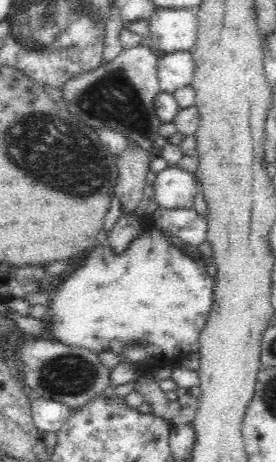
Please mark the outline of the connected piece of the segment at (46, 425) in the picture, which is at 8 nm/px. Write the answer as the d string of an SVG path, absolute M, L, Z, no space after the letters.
M40 397L31 401L32 421L42 434L49 431L56 433L70 417L70 410L70 407L59 401Z

